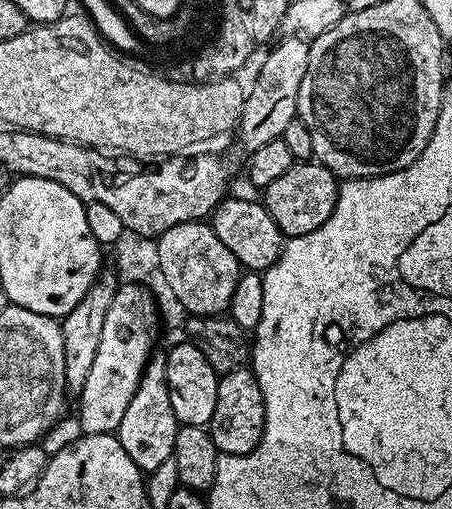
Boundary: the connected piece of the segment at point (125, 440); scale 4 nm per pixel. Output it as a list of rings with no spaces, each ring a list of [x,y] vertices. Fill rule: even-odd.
[[[152,358],[143,370],[141,381],[133,393],[133,401],[129,401],[129,409],[125,409],[125,417],[121,417],[117,432],[121,449],[129,453],[129,461],[133,461],[140,471],[150,473],[157,469],[157,465],[161,465],[161,461],[173,458],[180,426],[179,418],[173,413],[173,405],[169,401],[167,364],[162,358]]]

